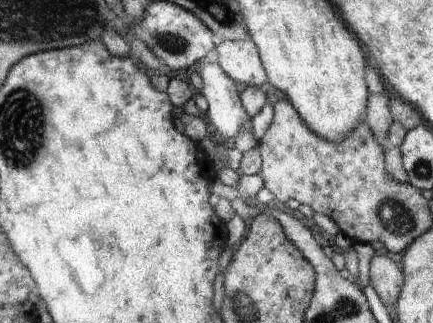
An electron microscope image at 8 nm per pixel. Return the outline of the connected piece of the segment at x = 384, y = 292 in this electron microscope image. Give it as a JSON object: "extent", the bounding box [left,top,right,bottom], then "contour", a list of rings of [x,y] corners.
{"extent":[369,256,404,307],"contour":[[[372,256],[370,262],[369,284],[376,290],[386,307],[396,305],[402,286],[404,276],[401,265],[396,264],[387,256]]]}

